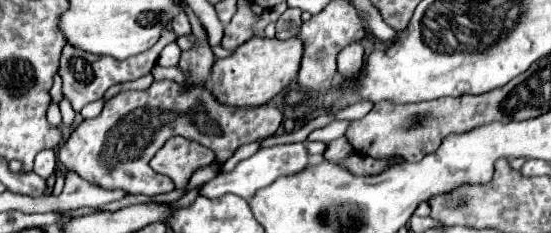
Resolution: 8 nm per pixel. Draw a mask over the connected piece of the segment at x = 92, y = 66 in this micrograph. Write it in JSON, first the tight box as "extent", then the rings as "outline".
{"extent":[59,29,177,113],"outline":[[[163,29],[159,41],[139,53],[139,55],[133,55],[133,57],[127,57],[125,61],[119,61],[119,59],[113,59],[113,57],[97,57],[97,55],[89,55],[89,53],[81,53],[81,49],[73,49],[71,45],[65,45],[63,49],[63,55],[61,55],[61,67],[59,67],[59,75],[63,79],[63,95],[71,101],[71,107],[79,113],[83,105],[91,103],[91,101],[97,101],[103,97],[103,93],[111,87],[111,85],[117,85],[117,83],[125,83],[125,81],[133,81],[137,77],[143,77],[147,75],[153,65],[157,63],[159,59],[159,53],[165,45],[173,43],[177,39],[177,35],[171,31],[171,29]]]}

